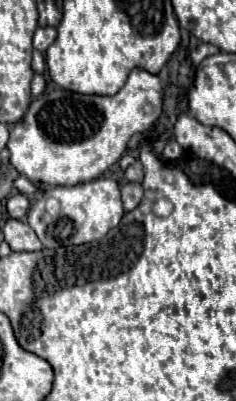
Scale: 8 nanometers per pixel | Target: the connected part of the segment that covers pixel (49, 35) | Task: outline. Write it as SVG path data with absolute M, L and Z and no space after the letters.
M38 28L36 32L34 32L34 48L36 50L40 50L42 54L46 52L46 48L52 44L56 40L56 30L54 28Z

